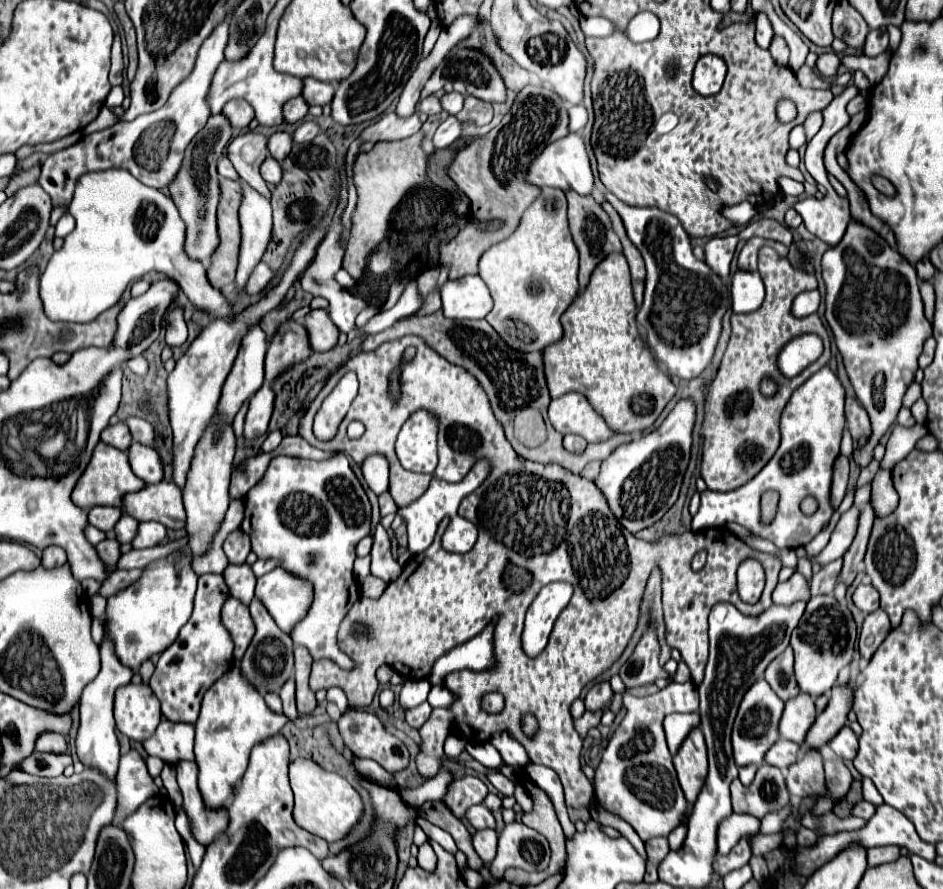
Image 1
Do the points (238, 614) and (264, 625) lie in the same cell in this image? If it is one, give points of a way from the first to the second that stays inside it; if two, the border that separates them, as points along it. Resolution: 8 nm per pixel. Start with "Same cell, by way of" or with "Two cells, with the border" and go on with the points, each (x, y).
Two cells, with the border (241, 659), (249, 648), (249, 643), (252, 643), (255, 632), (255, 624), (253, 623), (248, 606)

